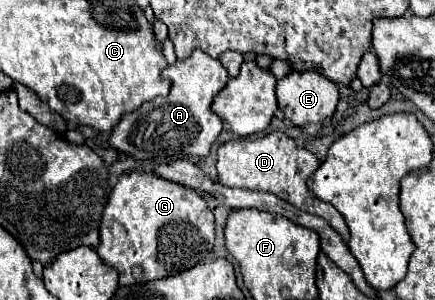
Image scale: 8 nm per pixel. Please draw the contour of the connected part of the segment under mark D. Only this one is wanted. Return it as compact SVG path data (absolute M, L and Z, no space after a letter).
M271 132L271 134L267 134L263 138L255 138L255 140L249 140L249 138L231 140L223 146L219 146L217 154L219 154L217 172L219 172L219 182L223 182L223 186L271 192L303 212L323 216L325 222L331 228L335 228L337 234L341 234L343 242L349 238L345 218L331 204L325 204L323 200L315 198L307 188L307 178L319 168L321 162L307 148L295 146L295 142L287 134Z

